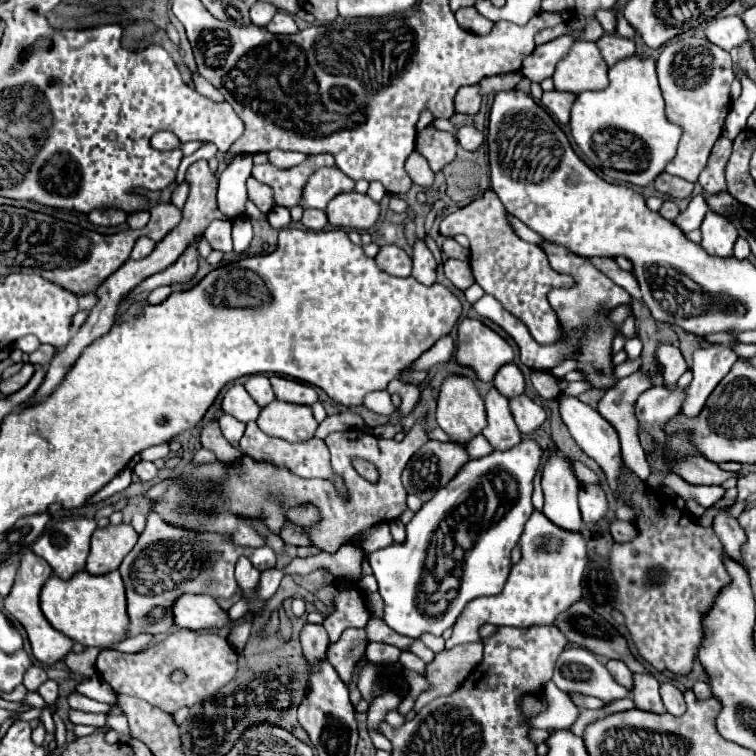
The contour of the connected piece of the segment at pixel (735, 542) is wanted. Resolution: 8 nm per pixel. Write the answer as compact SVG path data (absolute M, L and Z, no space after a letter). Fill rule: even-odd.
M721 512L721 514L713 520L713 528L715 528L717 536L721 538L721 542L725 544L725 552L727 552L727 556L729 556L731 560L737 560L737 564L741 564L741 566L745 568L745 564L743 564L743 544L745 544L745 532L743 532L743 528L739 526L739 522L737 522L735 518L731 518L727 512Z

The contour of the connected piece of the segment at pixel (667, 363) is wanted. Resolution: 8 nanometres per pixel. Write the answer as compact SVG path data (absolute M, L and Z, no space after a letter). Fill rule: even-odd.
M661 344L657 348L657 356L659 356L659 364L663 366L665 386L675 386L677 380L679 380L679 376L689 370L689 366L687 366L681 350L675 348L673 344Z

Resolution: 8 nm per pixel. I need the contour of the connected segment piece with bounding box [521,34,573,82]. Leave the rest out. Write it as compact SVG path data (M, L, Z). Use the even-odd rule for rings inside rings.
M565 34L543 46L537 46L535 52L531 52L523 60L521 74L531 82L543 82L545 78L551 78L555 72L555 64L569 52L571 44L573 44L573 36Z

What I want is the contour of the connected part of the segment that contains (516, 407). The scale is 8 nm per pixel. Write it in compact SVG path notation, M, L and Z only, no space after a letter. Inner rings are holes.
M525 394L515 396L515 398L509 398L509 408L511 408L511 414L515 418L517 428L523 434L535 432L545 422L545 410L541 406L537 406Z

